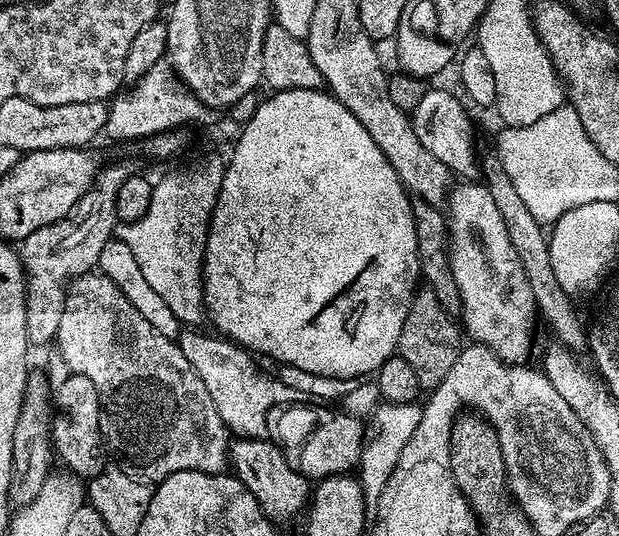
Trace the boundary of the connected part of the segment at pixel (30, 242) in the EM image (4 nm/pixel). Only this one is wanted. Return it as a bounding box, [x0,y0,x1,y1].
[18,166,129,347]

